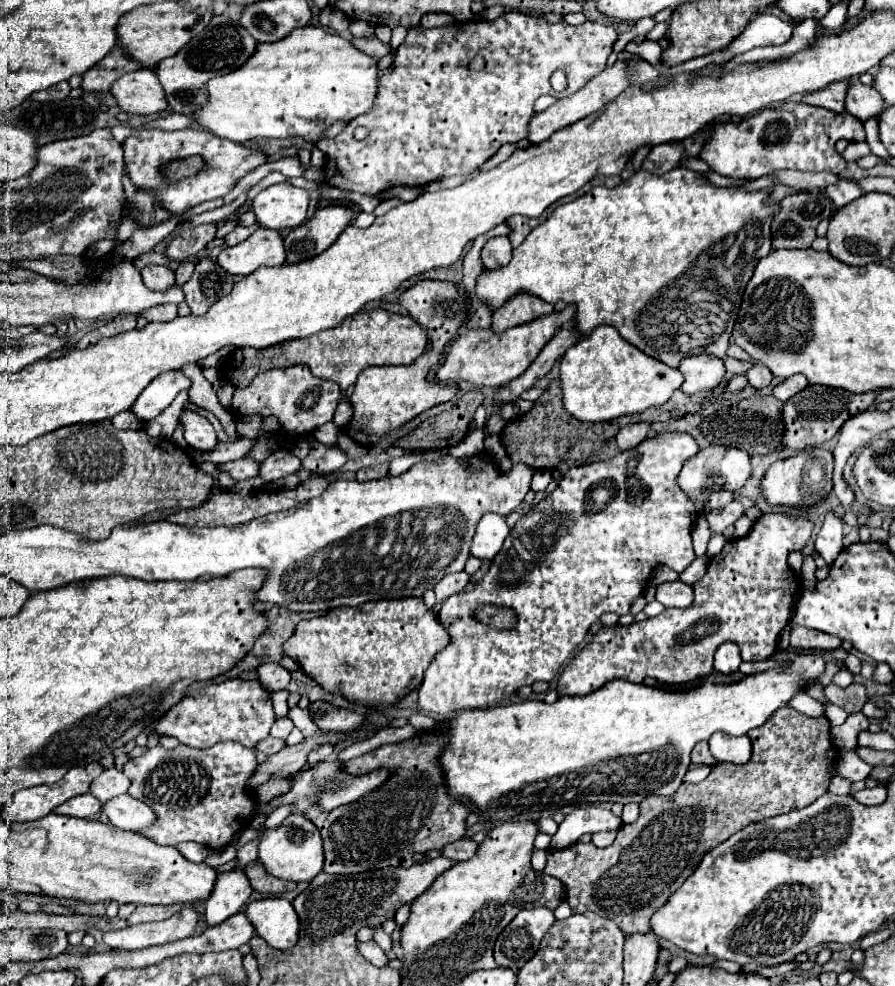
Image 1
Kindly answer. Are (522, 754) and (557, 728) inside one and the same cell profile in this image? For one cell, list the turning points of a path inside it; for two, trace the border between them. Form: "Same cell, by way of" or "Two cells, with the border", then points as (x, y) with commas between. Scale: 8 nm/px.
Same cell, by way of (542, 744)

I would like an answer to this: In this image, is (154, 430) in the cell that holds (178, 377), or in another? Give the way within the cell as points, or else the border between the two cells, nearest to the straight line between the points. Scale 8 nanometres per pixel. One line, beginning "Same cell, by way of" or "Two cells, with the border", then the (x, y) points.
Two cells, with the border (146, 422), (151, 421), (154, 417), (159, 416), (161, 412), (164, 412), (164, 409), (167, 409), (181, 392), (188, 392)

